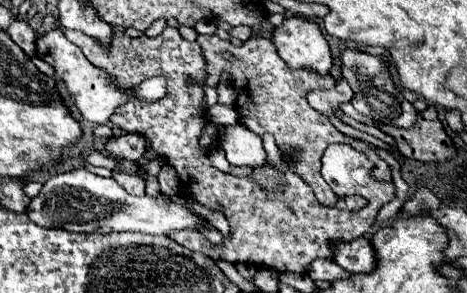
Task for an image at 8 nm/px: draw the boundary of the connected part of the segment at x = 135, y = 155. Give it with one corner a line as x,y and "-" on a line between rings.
120,134
106,140
104,150
114,160
128,160
136,164
138,160
142,160
142,151
145,146
146,140
142,138
142,134

